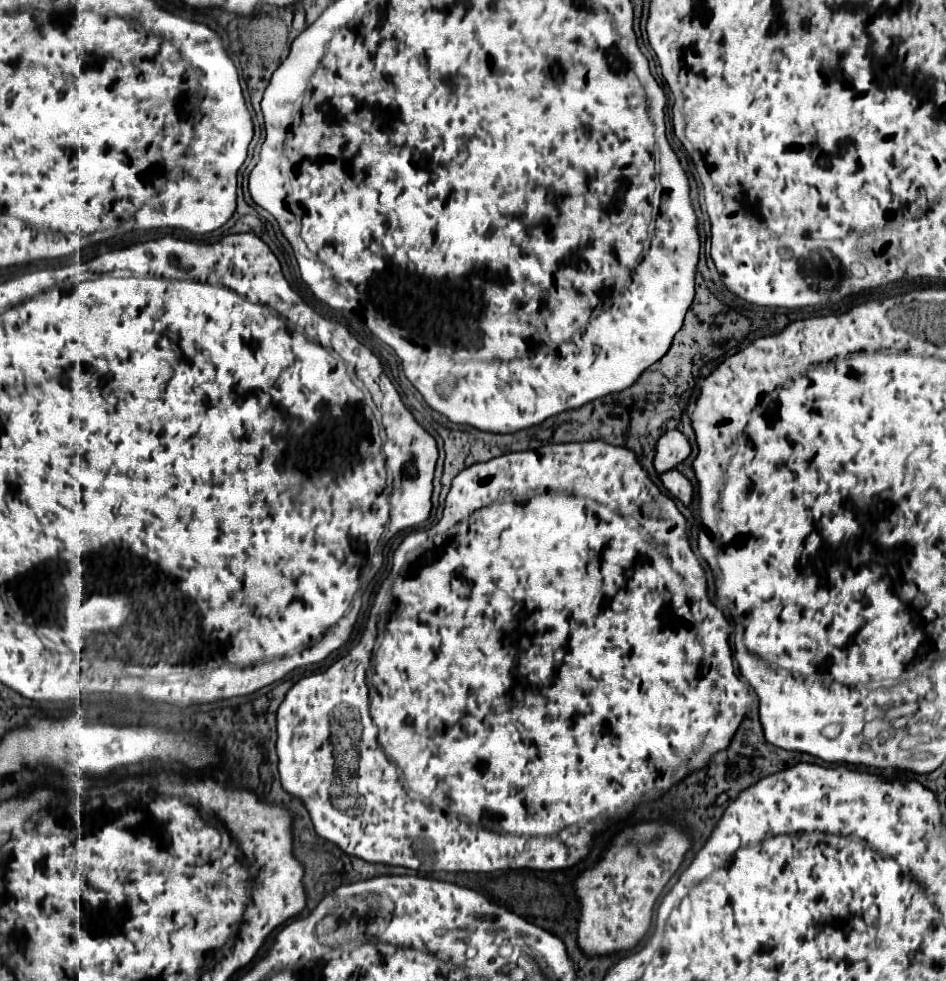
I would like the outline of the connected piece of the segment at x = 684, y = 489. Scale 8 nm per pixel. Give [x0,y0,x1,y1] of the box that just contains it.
[659,469,693,505]

